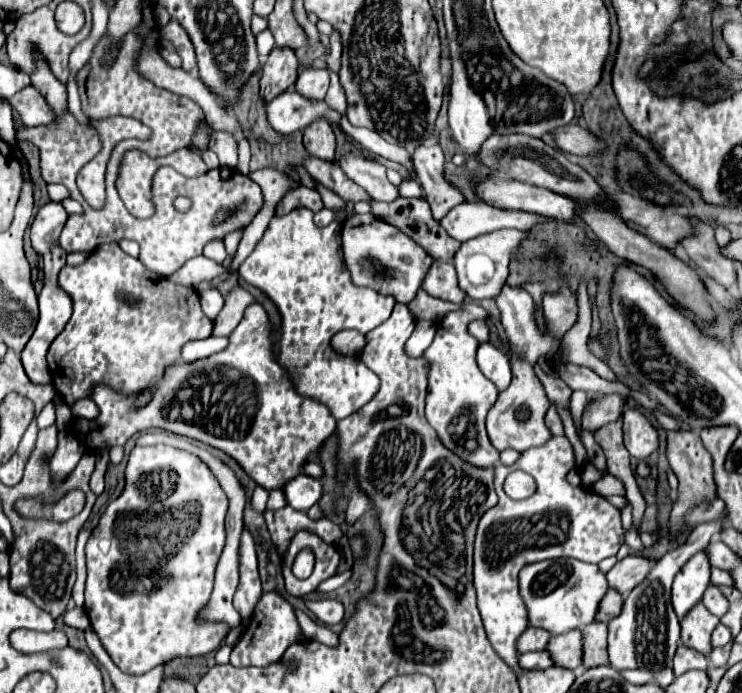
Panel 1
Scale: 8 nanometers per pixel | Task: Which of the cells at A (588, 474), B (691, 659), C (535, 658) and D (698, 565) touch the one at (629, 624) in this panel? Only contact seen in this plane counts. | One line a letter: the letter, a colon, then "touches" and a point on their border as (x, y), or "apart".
A: apart
B: touches (674, 656)
C: apart
D: touches (672, 582)

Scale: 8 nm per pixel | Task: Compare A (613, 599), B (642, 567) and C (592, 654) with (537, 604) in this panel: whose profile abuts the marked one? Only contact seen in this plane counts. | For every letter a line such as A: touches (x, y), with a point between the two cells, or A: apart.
A: touches (600, 604)
B: touches (607, 580)
C: touches (588, 624)

